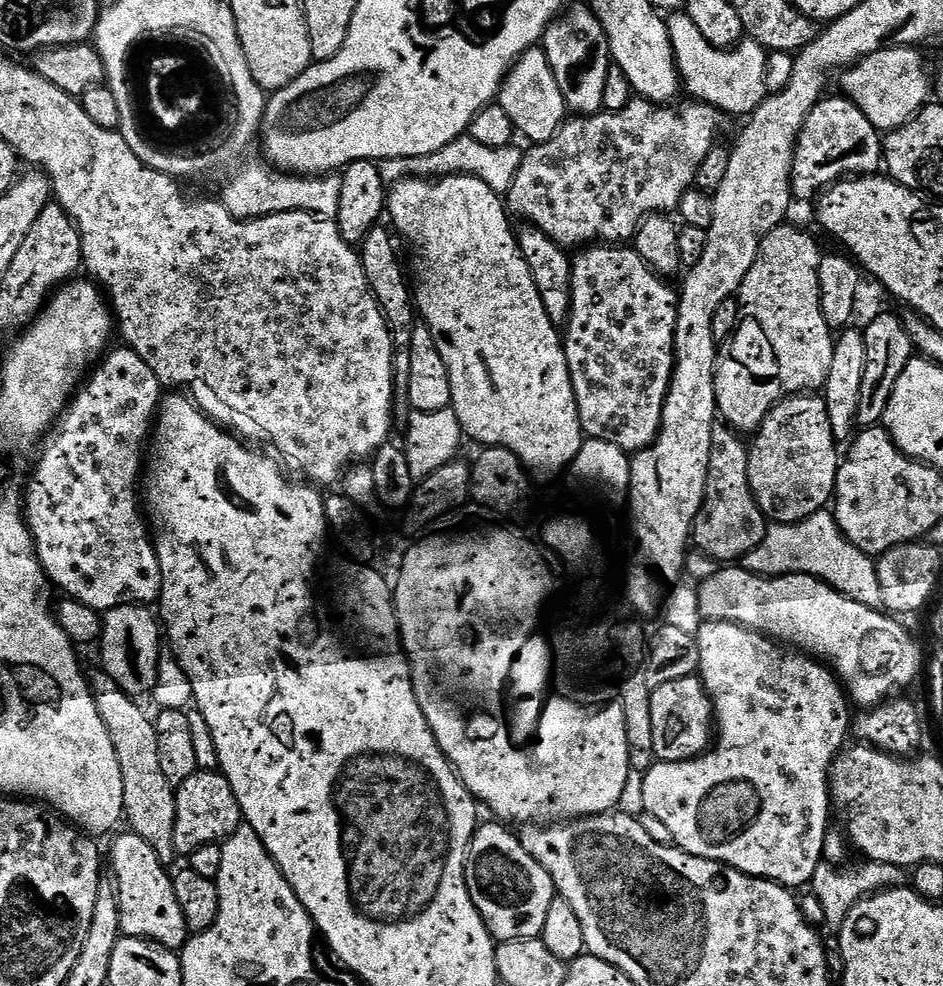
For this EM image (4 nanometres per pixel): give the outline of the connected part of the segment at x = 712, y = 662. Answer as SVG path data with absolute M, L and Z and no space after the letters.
M714 620L705 623L696 636L696 645L700 651L699 677L704 681L704 688L712 697L714 716L718 721L718 739L714 747L703 756L696 756L693 760L682 762L653 763L649 772L643 773L644 785L640 788L640 796L644 799L644 812L654 814L670 829L672 844L691 856L716 860L719 864L726 864L730 868L737 868L747 876L760 876L764 880L772 880L776 884L783 884L789 890L797 890L811 885L818 866L824 860L824 840L828 837L828 812L830 816L830 773L832 761L839 757L845 747L844 739L848 736L848 704L849 697L846 689L831 668L821 661L783 643L777 642L763 632L756 632L741 624L729 620Z

